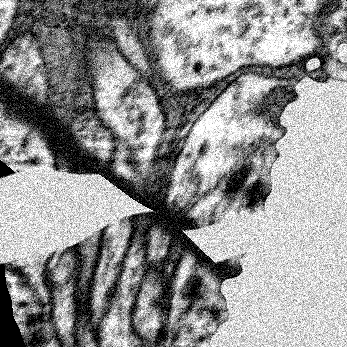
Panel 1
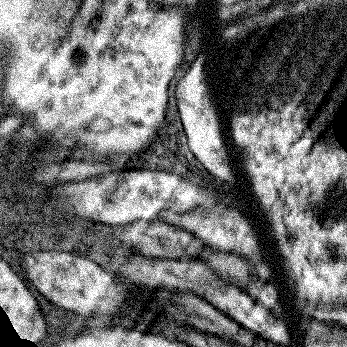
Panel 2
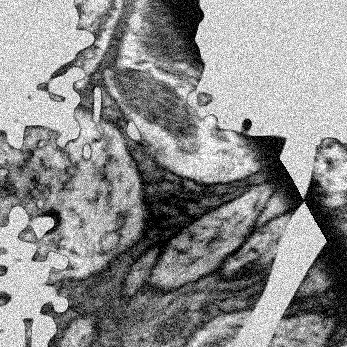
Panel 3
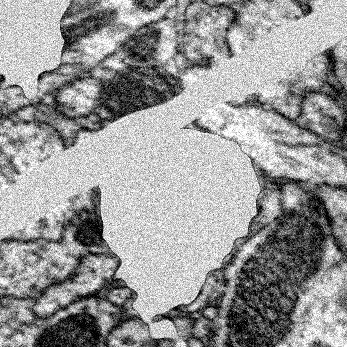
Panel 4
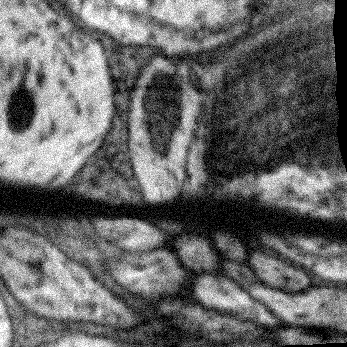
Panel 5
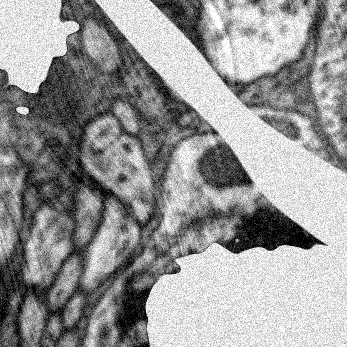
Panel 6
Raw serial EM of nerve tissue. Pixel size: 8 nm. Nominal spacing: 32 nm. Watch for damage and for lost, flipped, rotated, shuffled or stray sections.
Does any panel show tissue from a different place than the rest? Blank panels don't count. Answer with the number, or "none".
4

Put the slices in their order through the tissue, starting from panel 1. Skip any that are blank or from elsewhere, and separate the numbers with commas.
1, 2, 3, 5, 6

